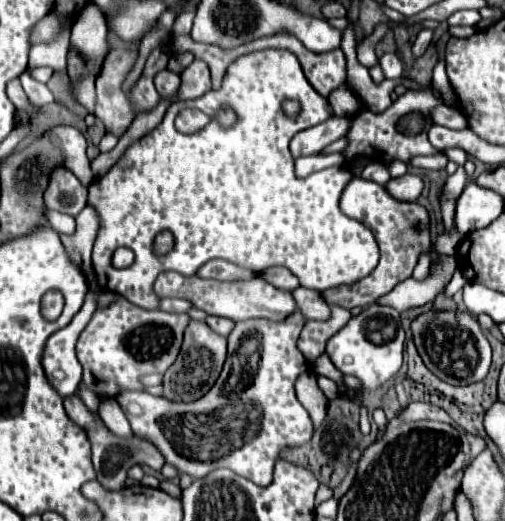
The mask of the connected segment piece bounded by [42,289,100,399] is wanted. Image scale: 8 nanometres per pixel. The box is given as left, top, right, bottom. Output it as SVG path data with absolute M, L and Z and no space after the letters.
M90 289L86 293L86 301L84 301L82 309L76 313L76 317L70 321L70 325L56 331L46 341L42 365L44 365L50 385L58 391L58 395L62 399L68 399L70 395L74 395L74 391L78 389L81 382L83 369L76 359L76 355L72 353L72 349L76 345L78 335L82 333L82 329L86 327L86 323L92 317L92 313L96 311L98 297L100 297L100 291Z

